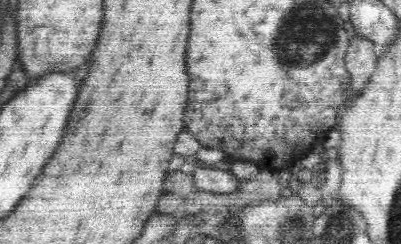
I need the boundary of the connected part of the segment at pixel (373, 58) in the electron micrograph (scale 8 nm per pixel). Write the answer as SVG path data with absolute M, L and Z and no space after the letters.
M353 36L345 55L346 68L351 77L351 88L355 94L359 93L376 71L377 60L380 56L379 48L373 41L363 36Z

